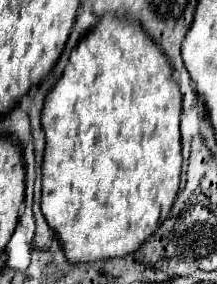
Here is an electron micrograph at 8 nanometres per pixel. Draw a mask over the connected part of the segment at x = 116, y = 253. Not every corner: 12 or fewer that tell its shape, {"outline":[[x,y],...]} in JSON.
{"outline":[[101,17],[45,97],[41,211],[125,257],[181,175],[179,85]]}

